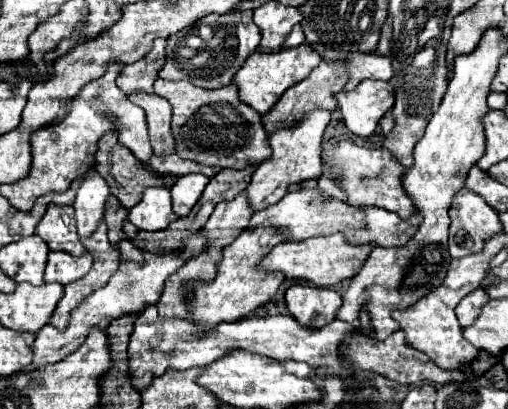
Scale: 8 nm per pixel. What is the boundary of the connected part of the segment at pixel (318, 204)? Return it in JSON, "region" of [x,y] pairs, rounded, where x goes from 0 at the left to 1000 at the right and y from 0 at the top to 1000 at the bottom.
{"region":[[[620,457],[620,462],[589,462],[581,472],[565,472],[541,501],[530,501],[518,516],[502,516],[486,560],[498,565],[498,560],[506,560],[518,545],[530,545],[565,589],[600,589],[600,584],[624,579],[624,575],[675,570],[687,594],[703,594],[703,599],[719,599],[719,594],[734,594],[734,599],[793,599],[821,565],[829,535],[813,526],[813,531],[805,531],[797,540],[797,535],[785,535],[778,521],[766,521],[758,511],[691,506],[679,491],[648,482],[628,457]]]}

